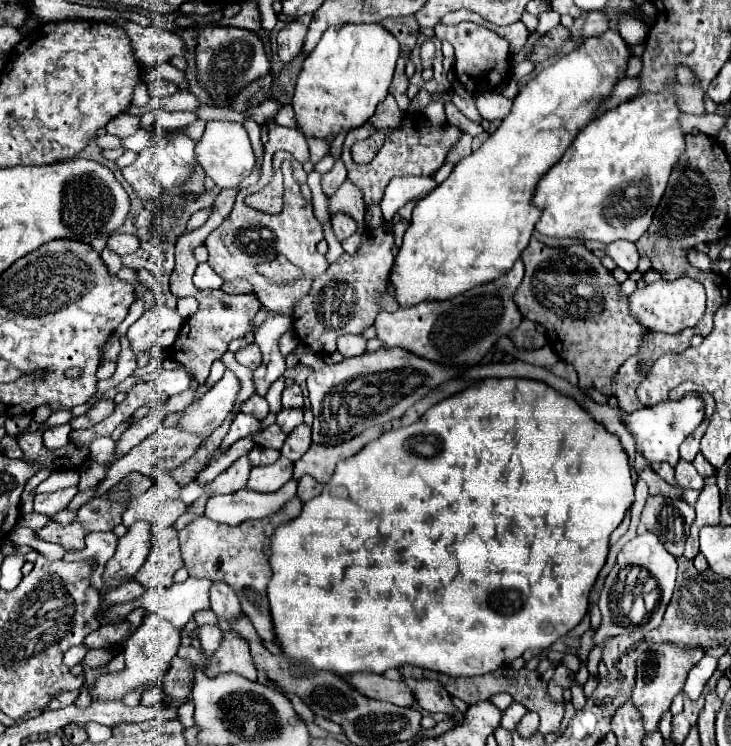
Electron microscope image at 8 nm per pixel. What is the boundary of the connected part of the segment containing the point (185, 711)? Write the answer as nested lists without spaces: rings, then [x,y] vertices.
[[[186,701],[178,707],[178,721],[184,725],[184,727],[192,727],[194,725],[194,703],[192,701]]]

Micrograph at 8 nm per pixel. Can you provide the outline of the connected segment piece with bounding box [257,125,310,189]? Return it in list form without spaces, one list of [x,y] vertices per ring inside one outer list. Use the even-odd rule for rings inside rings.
[[[272,125],[272,129],[270,129],[270,133],[268,133],[268,141],[266,141],[266,145],[264,145],[262,175],[260,175],[259,182],[257,183],[260,189],[265,187],[272,179],[274,174],[272,159],[278,149],[284,149],[284,151],[292,153],[292,155],[294,155],[296,159],[300,159],[302,163],[306,163],[306,161],[310,159],[308,143],[306,143],[306,139],[304,139],[296,129]]]

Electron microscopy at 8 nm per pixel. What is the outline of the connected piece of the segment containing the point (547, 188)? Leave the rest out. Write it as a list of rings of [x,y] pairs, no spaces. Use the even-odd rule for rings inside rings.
[[[646,93],[592,119],[584,129],[580,129],[552,171],[538,181],[532,197],[532,205],[542,211],[536,231],[556,239],[568,237],[576,241],[602,243],[624,239],[636,243],[648,231],[654,211],[668,185],[672,167],[684,153],[684,133],[680,131],[678,117],[680,111],[670,93]]]

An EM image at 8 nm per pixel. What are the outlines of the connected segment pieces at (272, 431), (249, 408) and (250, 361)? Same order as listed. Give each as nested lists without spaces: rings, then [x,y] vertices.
[[[270,425],[270,427],[266,427],[264,431],[260,431],[260,433],[254,437],[254,445],[280,451],[282,445],[284,445],[284,441],[286,441],[286,437],[288,437],[288,435],[286,435],[284,431],[280,431],[280,427]]]
[[[252,395],[248,401],[242,403],[242,413],[250,413],[250,415],[254,415],[258,419],[264,419],[268,415],[268,411],[270,411],[268,403],[260,395]]]
[[[252,343],[252,345],[248,345],[246,349],[240,349],[238,353],[234,353],[234,357],[236,357],[236,361],[240,363],[240,365],[244,365],[244,367],[248,367],[248,369],[256,369],[256,367],[260,367],[260,359],[262,359],[262,353],[260,353],[260,349],[256,347],[256,343]]]

